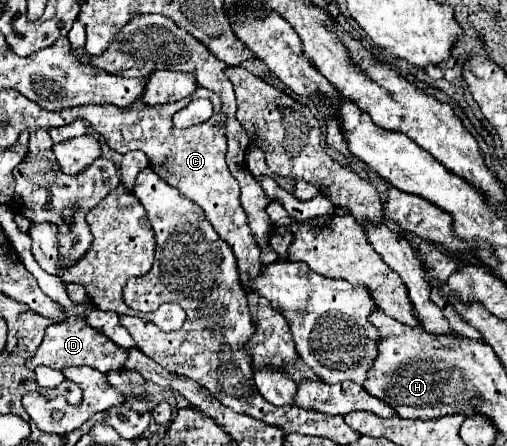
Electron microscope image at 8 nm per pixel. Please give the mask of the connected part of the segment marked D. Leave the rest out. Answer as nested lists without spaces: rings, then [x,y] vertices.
[[[69,316],[65,322],[53,324],[53,326],[47,328],[45,340],[37,348],[35,356],[27,360],[27,366],[31,370],[35,370],[41,364],[45,364],[49,368],[57,368],[57,370],[63,370],[67,366],[91,366],[91,368],[107,374],[111,370],[123,368],[127,356],[129,356],[127,350],[115,346],[109,338],[105,338],[103,334],[99,334],[97,330],[93,330],[87,324],[87,318],[85,316]]]

